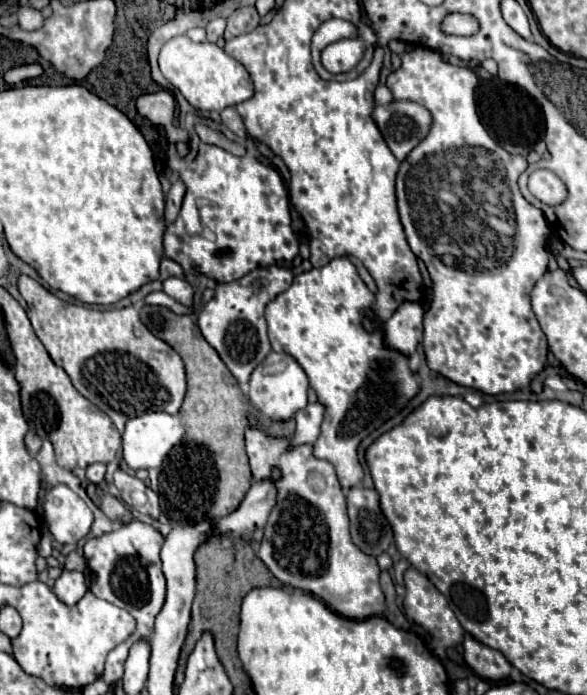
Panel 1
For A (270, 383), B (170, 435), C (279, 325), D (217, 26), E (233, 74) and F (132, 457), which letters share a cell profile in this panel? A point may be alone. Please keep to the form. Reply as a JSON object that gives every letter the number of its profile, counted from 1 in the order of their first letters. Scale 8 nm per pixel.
{"A":1,"B":2,"C":3,"D":4,"E":5,"F":2}

